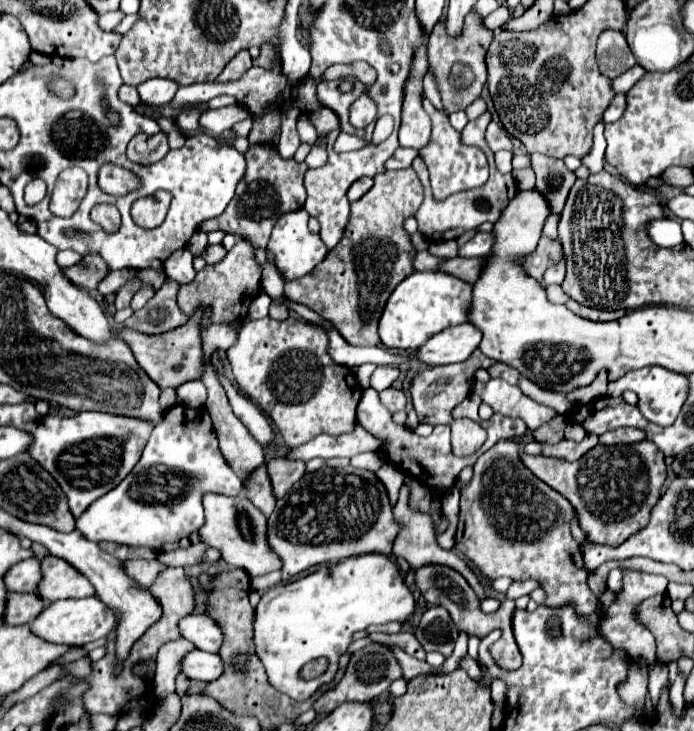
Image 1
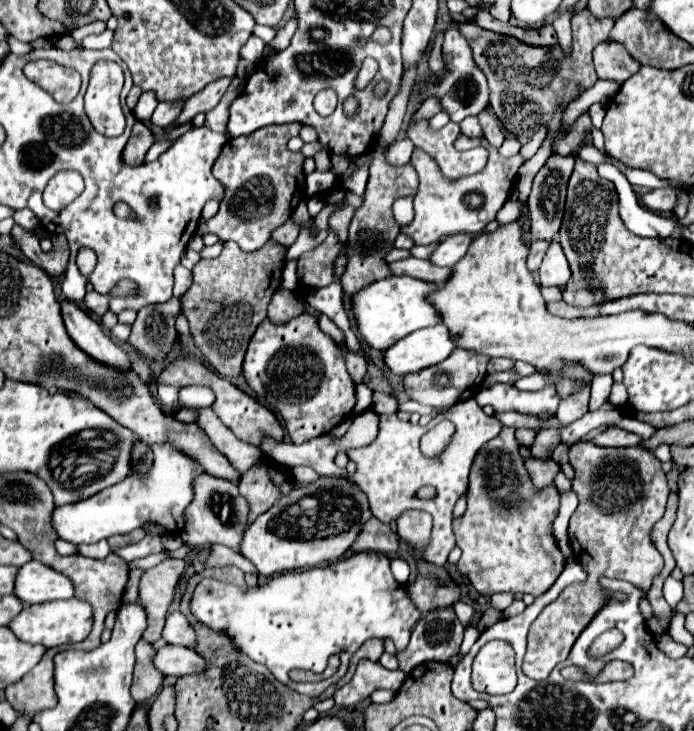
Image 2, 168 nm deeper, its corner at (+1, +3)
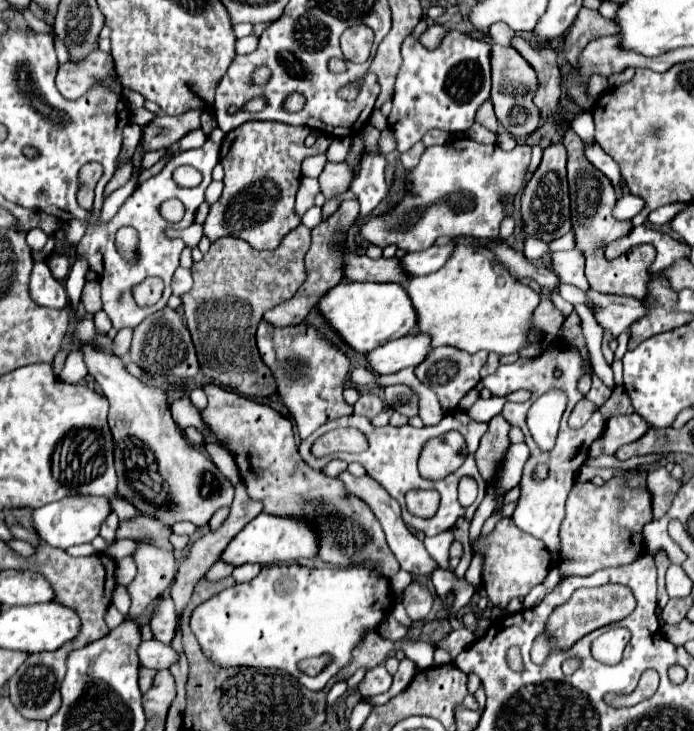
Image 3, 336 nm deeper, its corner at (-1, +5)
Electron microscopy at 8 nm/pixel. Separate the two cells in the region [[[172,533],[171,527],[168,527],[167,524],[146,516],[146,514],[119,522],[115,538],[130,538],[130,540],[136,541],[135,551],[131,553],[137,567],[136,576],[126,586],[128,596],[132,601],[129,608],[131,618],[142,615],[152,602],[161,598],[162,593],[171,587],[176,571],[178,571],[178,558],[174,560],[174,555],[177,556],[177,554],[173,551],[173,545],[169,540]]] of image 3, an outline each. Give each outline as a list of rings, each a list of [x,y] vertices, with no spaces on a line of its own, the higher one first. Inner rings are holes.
[[[140,514],[132,520],[119,522],[115,538],[130,538],[133,541],[144,541],[158,548],[173,551],[173,545],[170,544],[171,527],[163,524],[159,520]]]
[[[136,541],[136,548],[131,557],[136,563],[137,571],[134,580],[130,581],[126,590],[132,601],[129,616],[136,618],[145,612],[152,602],[161,598],[171,584],[178,571],[176,552],[158,548],[144,541]]]

